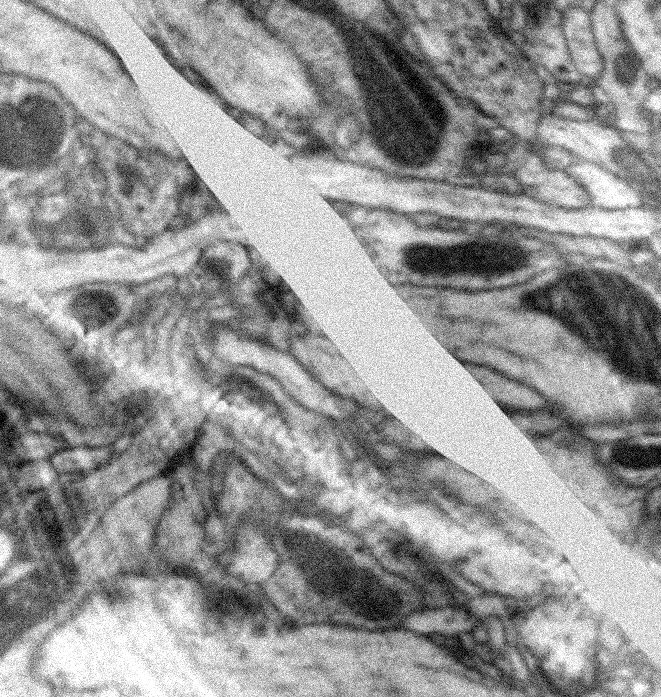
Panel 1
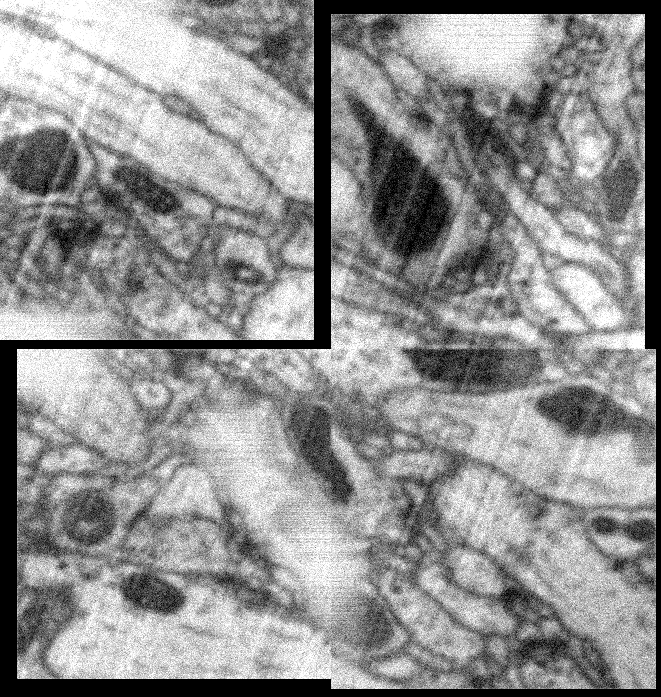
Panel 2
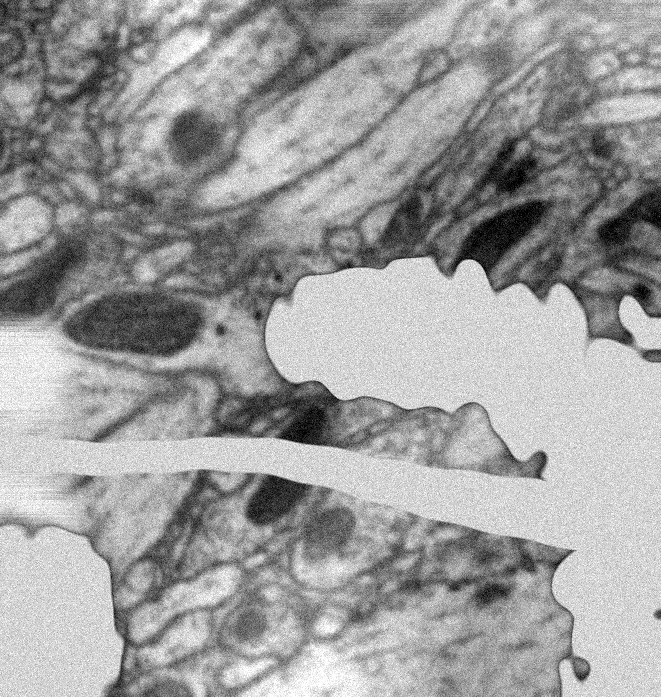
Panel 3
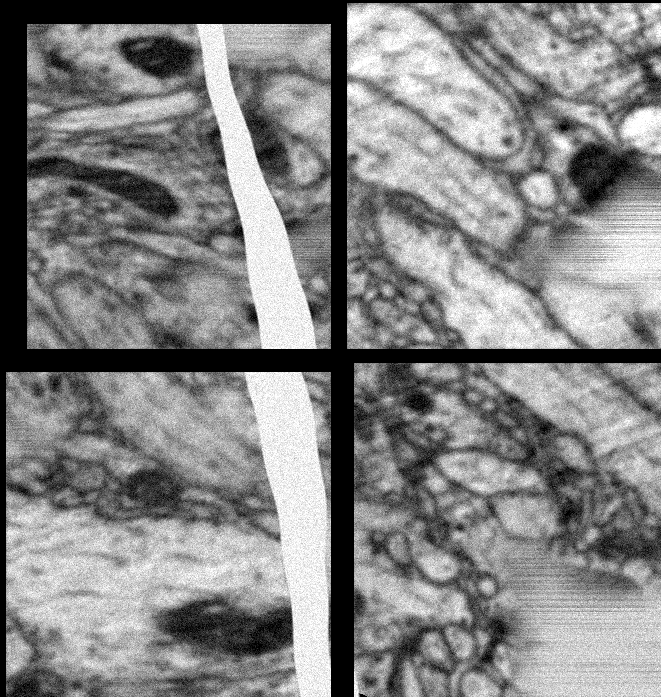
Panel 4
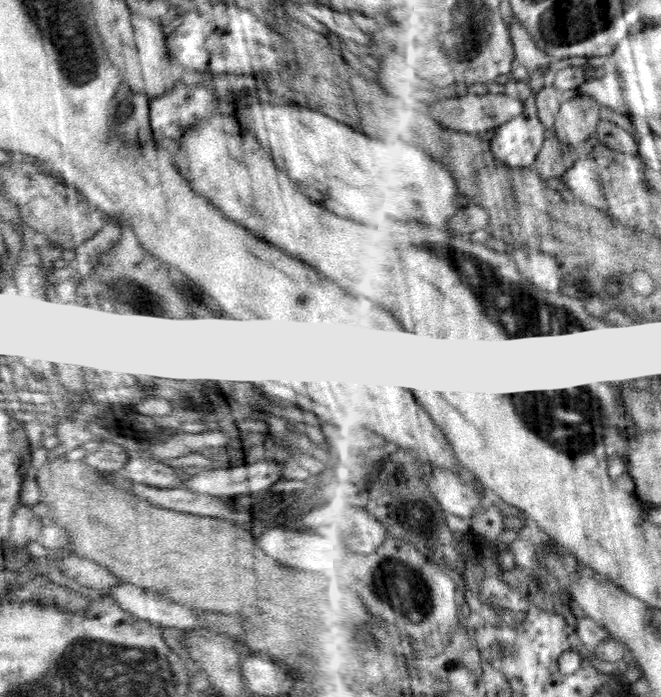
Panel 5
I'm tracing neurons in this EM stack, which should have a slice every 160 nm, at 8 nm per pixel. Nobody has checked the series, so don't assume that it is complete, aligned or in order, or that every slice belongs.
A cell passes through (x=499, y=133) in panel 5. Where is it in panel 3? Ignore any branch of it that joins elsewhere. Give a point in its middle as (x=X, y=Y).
(x=13, y=226)

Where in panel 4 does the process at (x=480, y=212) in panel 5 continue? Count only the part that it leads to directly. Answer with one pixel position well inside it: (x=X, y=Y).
(x=541, y=190)

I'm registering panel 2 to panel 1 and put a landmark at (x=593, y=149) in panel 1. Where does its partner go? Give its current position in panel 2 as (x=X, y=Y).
(x=578, y=256)

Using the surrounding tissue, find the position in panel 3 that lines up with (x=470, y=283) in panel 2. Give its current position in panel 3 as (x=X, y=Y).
(x=138, y=222)

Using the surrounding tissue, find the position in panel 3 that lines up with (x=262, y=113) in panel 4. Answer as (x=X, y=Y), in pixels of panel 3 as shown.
(x=420, y=154)

